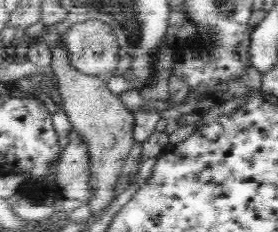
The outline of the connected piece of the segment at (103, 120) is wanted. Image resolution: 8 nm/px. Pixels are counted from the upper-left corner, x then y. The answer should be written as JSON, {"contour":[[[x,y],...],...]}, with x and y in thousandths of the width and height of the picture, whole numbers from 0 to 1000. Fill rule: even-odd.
{"contour":[[[241,73],[169,116],[169,138],[147,172],[162,172],[169,216],[183,224],[180,284],[212,349],[209,392],[227,440],[227,478],[277,599],[306,625],[320,685],[317,806],[320,853],[309,862],[327,931],[363,931],[392,905],[428,845],[421,802],[435,784],[450,690],[482,629],[482,478],[446,444],[439,409],[399,397],[388,375],[385,328],[335,319],[284,302],[255,263],[255,228],[241,211],[237,155],[255,129],[263,95]]]}

